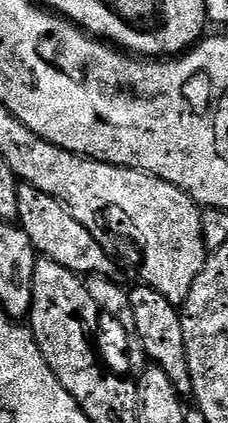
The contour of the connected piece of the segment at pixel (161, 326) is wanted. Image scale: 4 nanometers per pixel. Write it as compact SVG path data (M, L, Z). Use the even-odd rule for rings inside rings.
M137 284L129 290L131 300L131 312L135 315L136 341L140 349L145 351L145 357L152 365L163 368L167 372L171 384L175 384L175 392L182 400L192 399L193 381L189 375L187 364L187 344L183 344L183 324L181 312L178 307L163 296L163 292L155 292L155 288L144 284Z

